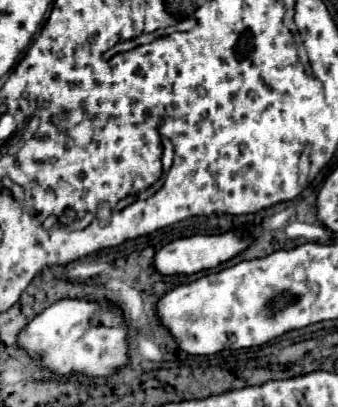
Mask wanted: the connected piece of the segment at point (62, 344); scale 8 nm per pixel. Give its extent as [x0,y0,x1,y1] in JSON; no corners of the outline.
[18,300,128,376]

